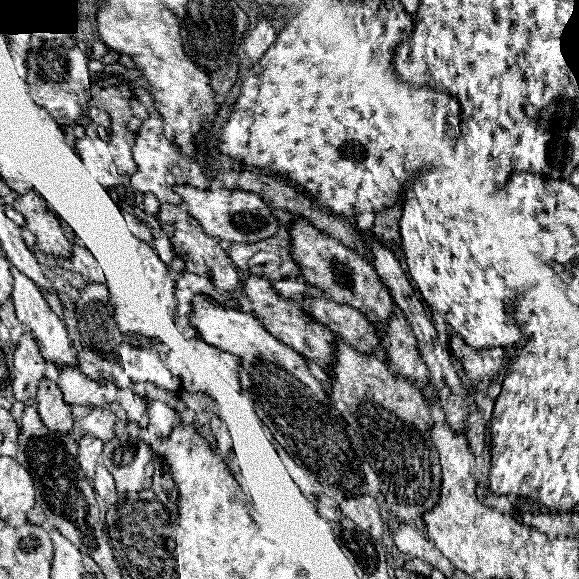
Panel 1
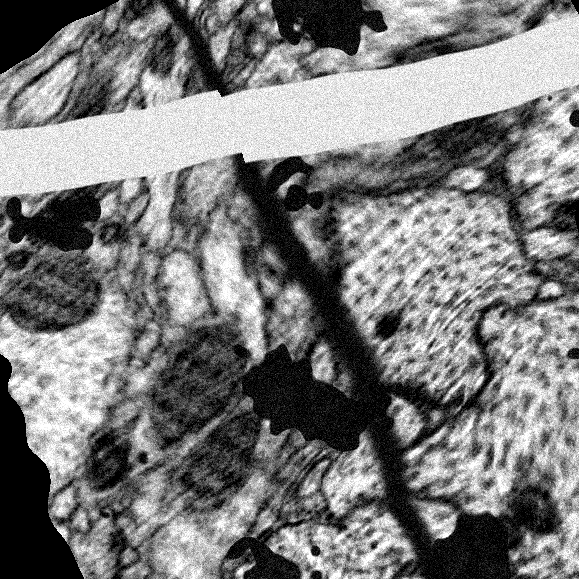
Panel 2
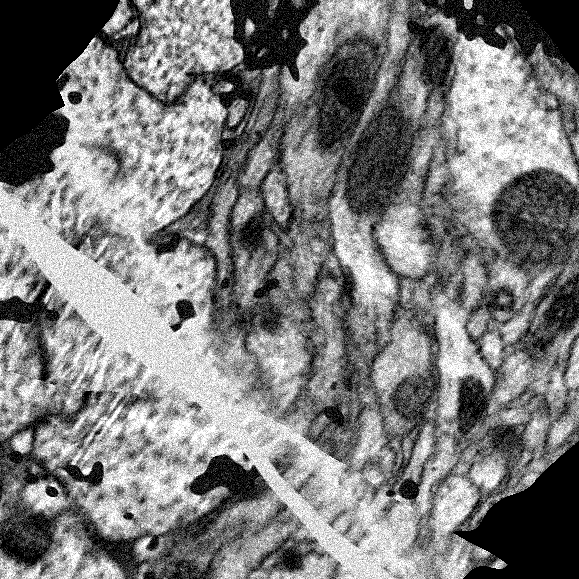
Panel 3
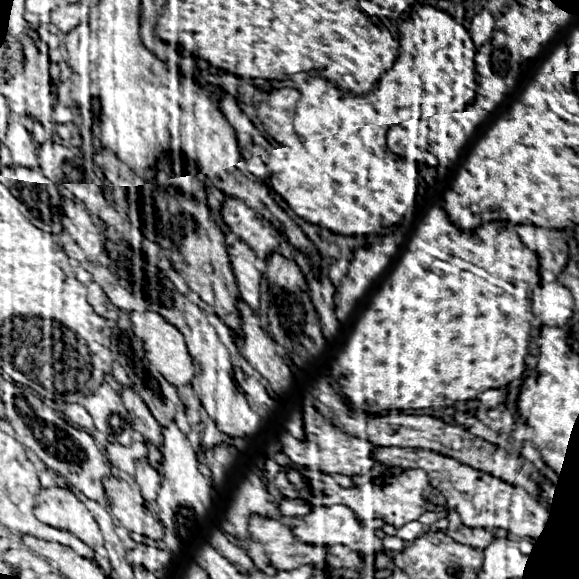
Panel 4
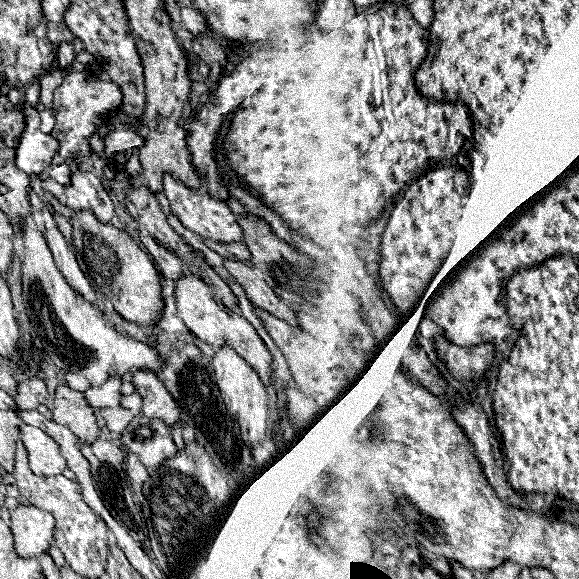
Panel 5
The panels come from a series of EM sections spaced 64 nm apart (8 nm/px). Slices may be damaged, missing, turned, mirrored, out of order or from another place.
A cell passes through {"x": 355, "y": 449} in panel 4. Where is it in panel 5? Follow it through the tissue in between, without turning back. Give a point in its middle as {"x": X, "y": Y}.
{"x": 166, "y": 153}

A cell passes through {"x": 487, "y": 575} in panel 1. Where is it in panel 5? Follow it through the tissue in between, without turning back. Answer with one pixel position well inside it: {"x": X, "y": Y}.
{"x": 432, "y": 486}

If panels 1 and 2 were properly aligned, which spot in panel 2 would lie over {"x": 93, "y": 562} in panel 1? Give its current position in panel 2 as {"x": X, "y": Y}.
{"x": 2, "y": 271}

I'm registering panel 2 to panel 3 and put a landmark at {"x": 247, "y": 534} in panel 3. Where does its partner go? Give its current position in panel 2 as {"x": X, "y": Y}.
{"x": 372, "y": 152}

